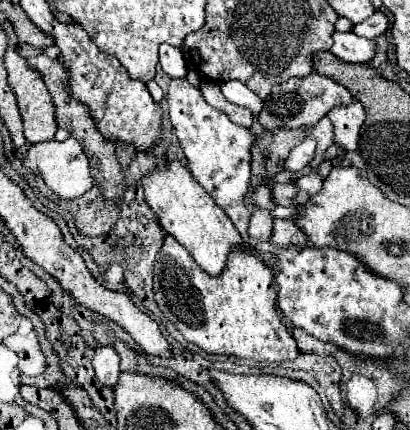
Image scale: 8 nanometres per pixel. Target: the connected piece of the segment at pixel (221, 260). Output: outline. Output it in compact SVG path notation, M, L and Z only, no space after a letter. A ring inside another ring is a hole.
M169 162L165 168L157 168L143 178L143 188L145 188L145 198L151 210L157 214L161 226L165 228L167 234L171 234L179 244L187 248L187 252L193 256L193 260L209 274L209 276L219 276L227 264L227 256L235 248L243 248L251 254L255 254L263 264L267 264L271 270L277 268L277 256L271 252L261 252L249 242L241 238L233 222L217 208L215 200L197 184L197 180L191 176L191 172L181 164L181 162Z

